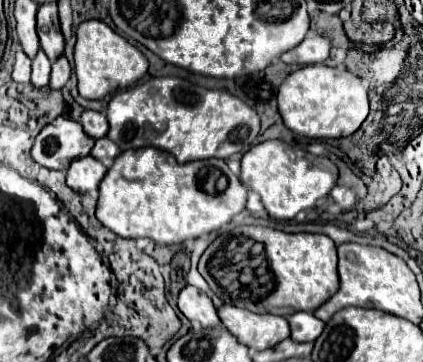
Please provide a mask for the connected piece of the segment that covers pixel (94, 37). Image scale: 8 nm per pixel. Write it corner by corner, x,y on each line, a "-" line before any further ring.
85,20
77,26
75,44
75,76
79,94
87,100
99,100
115,90
123,90
135,84
147,72
147,58
115,30
101,20

